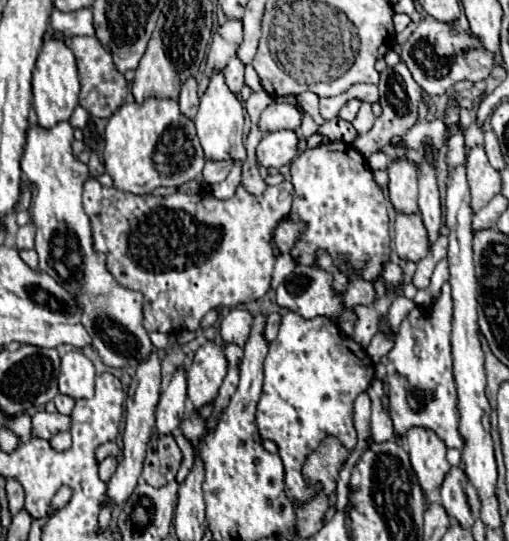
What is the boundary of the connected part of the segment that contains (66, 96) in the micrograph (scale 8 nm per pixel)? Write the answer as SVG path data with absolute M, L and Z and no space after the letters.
M53 36L45 38L33 70L33 102L35 102L39 124L49 128L61 120L69 120L71 112L77 106L79 88L81 88L81 82L79 82L79 72L77 72L77 64L71 48L63 40L57 40Z

